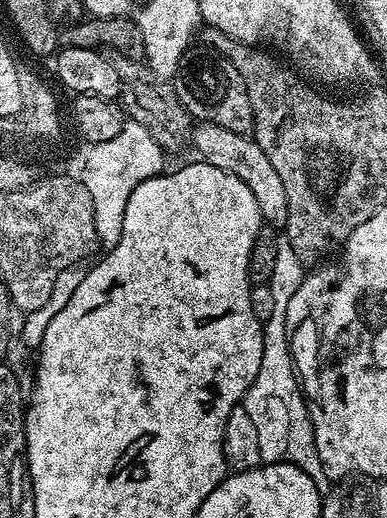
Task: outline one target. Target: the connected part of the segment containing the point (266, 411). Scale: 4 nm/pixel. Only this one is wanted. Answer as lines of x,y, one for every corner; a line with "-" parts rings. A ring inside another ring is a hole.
286,240
278,243
275,251
275,263
273,264
273,272
269,279
269,285
273,292
273,312
265,319
263,327
263,355
261,356
261,368
257,372
257,376
253,380
253,384
247,389
247,397
243,399
242,405
249,412
249,417
253,420
254,426
257,427
257,437
261,443
261,456
264,463
269,462
288,462
297,468
301,468
301,472
305,472
305,476
309,476
309,480
313,480
313,484
317,484
319,490
332,489
332,479
327,477
325,468
321,464
321,456
317,456
317,444
313,436
313,424
311,423
311,414
307,411
307,400
303,397
299,375
295,369
295,359
291,357
290,342
286,338
286,308
289,304
290,297
298,290
305,277
305,269
298,262
297,256
294,255
293,248

